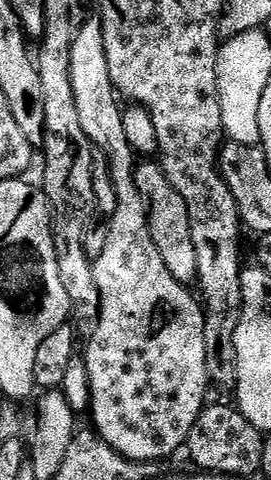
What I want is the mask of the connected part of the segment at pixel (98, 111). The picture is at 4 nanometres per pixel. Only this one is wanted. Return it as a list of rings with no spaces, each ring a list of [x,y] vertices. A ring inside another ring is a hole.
[[[98,16],[93,17],[88,19],[83,26],[81,23],[74,32],[74,47],[72,48],[73,95],[76,96],[77,111],[80,112],[80,124],[84,127],[84,136],[90,138],[91,143],[97,147],[101,157],[105,158],[107,164],[110,166],[111,182],[114,185],[114,194],[117,202],[113,214],[109,215],[108,218],[107,243],[104,246],[104,252],[100,252],[100,256],[93,259],[94,275],[96,276],[98,291],[102,297],[102,307],[98,310],[98,325],[89,337],[87,342],[90,343],[87,344],[86,352],[84,352],[87,376],[90,381],[90,406],[88,414],[94,417],[94,423],[92,423],[93,429],[108,445],[116,448],[116,452],[120,452],[120,456],[124,456],[133,462],[161,463],[163,461],[162,458],[176,453],[177,450],[181,451],[185,447],[188,436],[192,432],[192,424],[196,424],[202,407],[207,405],[208,402],[208,398],[206,398],[206,386],[209,387],[211,381],[208,364],[206,363],[206,353],[204,352],[204,320],[206,319],[206,312],[203,303],[195,295],[194,299],[186,291],[189,289],[187,289],[184,283],[176,280],[176,276],[172,276],[172,272],[168,272],[168,264],[164,264],[164,256],[160,256],[156,244],[152,244],[152,236],[148,228],[148,216],[146,215],[146,200],[140,192],[140,188],[136,188],[136,180],[134,179],[136,155],[132,144],[128,144],[126,133],[124,132],[124,116],[122,115],[124,106],[120,101],[120,95],[115,90],[112,84],[112,78],[108,72],[108,56],[104,52],[102,20]]]

